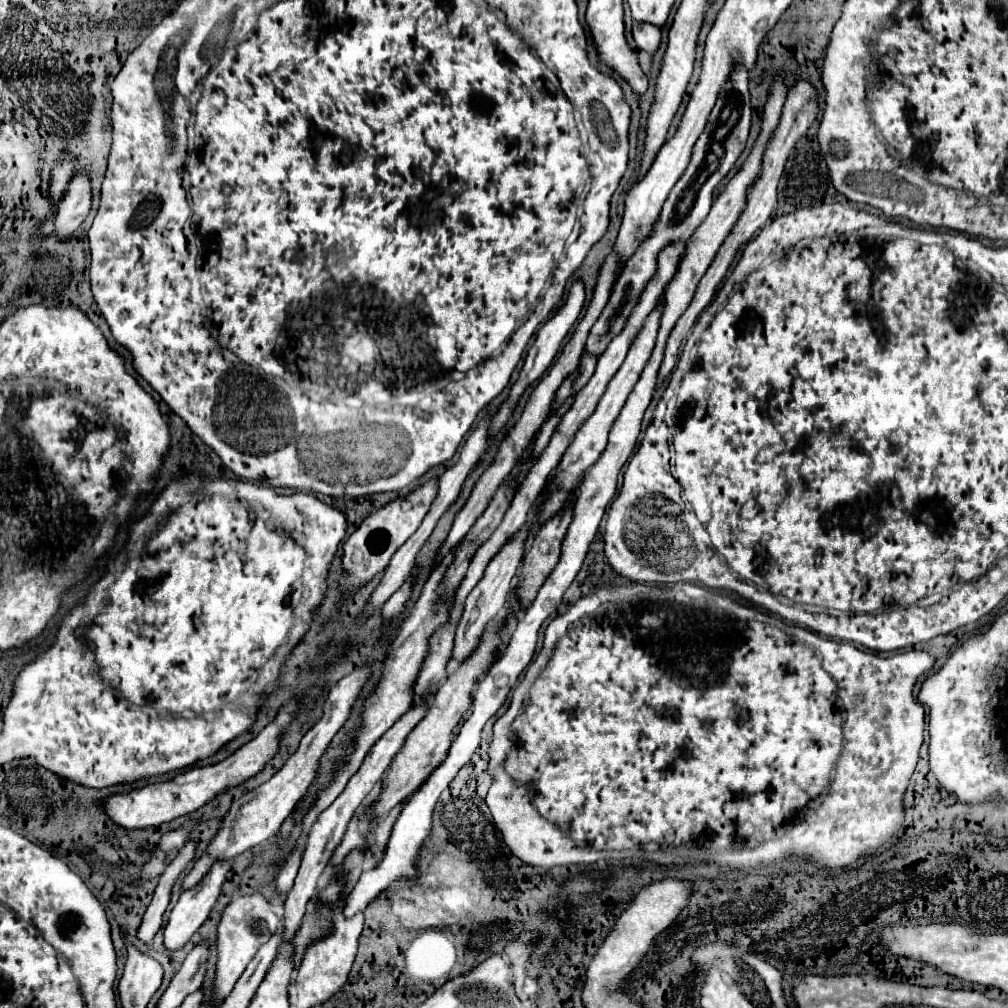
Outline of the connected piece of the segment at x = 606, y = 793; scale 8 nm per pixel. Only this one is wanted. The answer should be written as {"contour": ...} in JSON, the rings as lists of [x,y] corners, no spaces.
{"contour":[[[633,584],[601,588],[591,596],[577,600],[563,616],[555,618],[545,630],[543,650],[535,662],[529,664],[523,680],[515,686],[507,712],[493,724],[493,740],[487,750],[491,758],[489,774],[493,776],[493,784],[487,794],[487,806],[511,852],[525,864],[543,868],[577,865],[595,870],[599,862],[606,860],[609,868],[624,865],[624,860],[645,862],[647,858],[651,862],[663,862],[664,865],[683,864],[687,860],[715,863],[725,871],[751,871],[783,861],[785,856],[791,854],[809,854],[819,866],[835,870],[845,868],[853,864],[857,856],[883,846],[903,824],[901,802],[919,758],[925,728],[925,710],[913,698],[913,688],[915,682],[933,668],[935,662],[931,662],[931,656],[925,652],[903,652],[881,658],[877,654],[857,650],[852,643],[821,638],[813,631],[807,632],[787,624],[782,627],[785,634],[779,625],[783,624],[779,618],[761,614],[751,606],[741,606],[739,602],[733,602],[717,592],[709,592],[697,584],[675,584],[669,590],[647,584],[635,586],[637,590],[633,590]]]}

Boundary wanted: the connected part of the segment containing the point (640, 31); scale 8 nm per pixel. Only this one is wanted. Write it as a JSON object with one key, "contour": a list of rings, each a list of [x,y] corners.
{"contour":[[[635,22],[633,24],[633,38],[635,38],[635,44],[639,50],[655,54],[661,44],[661,30],[657,26]]]}

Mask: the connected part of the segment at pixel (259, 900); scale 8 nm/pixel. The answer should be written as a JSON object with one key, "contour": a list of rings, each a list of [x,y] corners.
{"contour":[[[261,892],[255,894],[239,894],[231,900],[231,904],[225,908],[223,920],[219,924],[219,942],[217,942],[217,976],[215,976],[215,1000],[217,1004],[223,1002],[223,998],[233,990],[237,978],[243,974],[247,964],[253,960],[257,950],[277,932],[281,924],[281,918],[271,910],[271,904]]]}

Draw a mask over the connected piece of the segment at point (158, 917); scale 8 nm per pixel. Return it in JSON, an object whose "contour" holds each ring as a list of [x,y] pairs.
{"contour":[[[193,838],[185,840],[185,844],[181,846],[181,850],[173,858],[173,862],[165,868],[163,876],[159,878],[153,900],[151,900],[151,904],[149,904],[149,908],[143,916],[143,924],[139,928],[139,938],[143,942],[151,942],[153,936],[157,934],[157,930],[161,928],[163,912],[165,912],[165,908],[169,904],[169,898],[171,898],[171,888],[177,882],[177,878],[181,876],[181,872],[187,868],[187,864],[195,858],[195,850],[197,850],[197,840],[193,840]]]}

